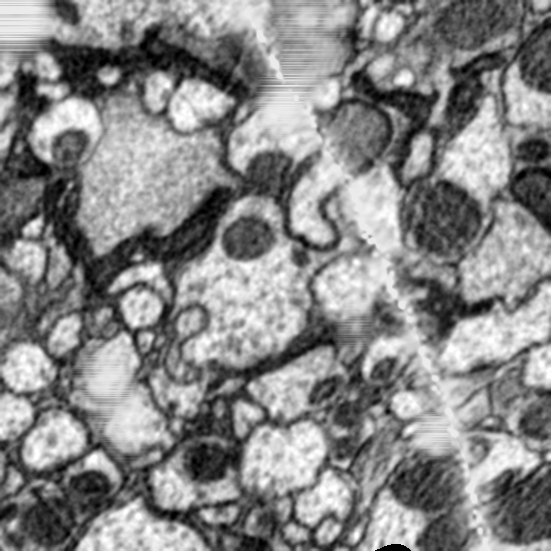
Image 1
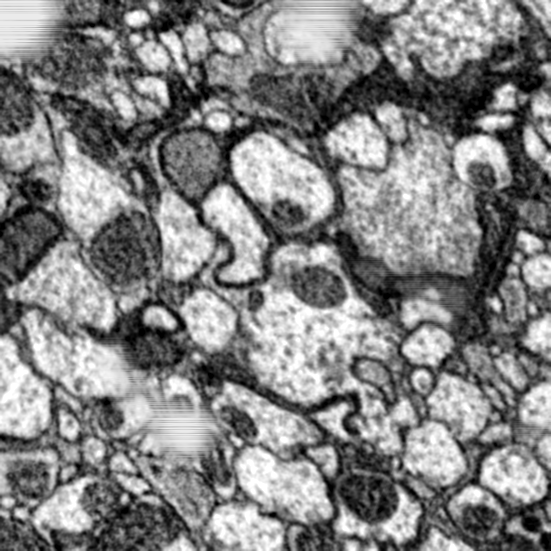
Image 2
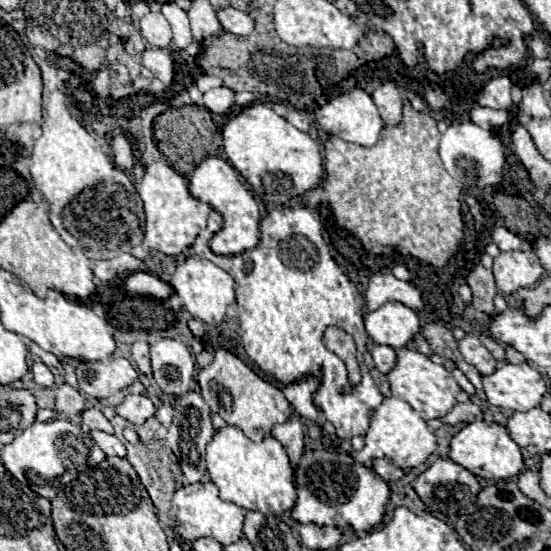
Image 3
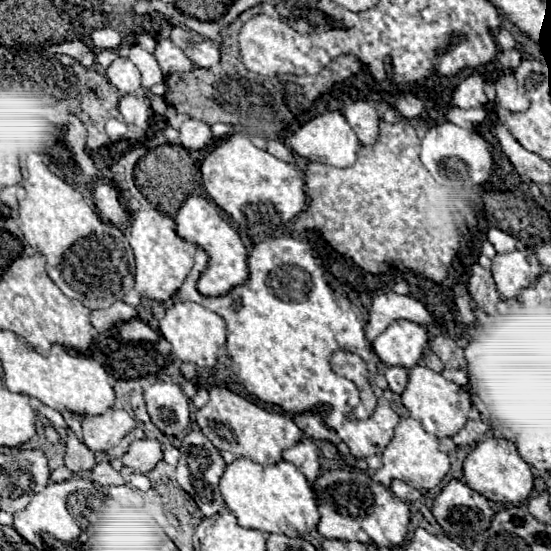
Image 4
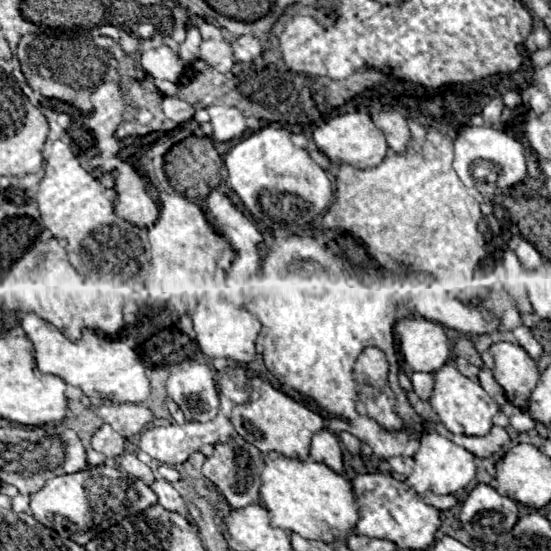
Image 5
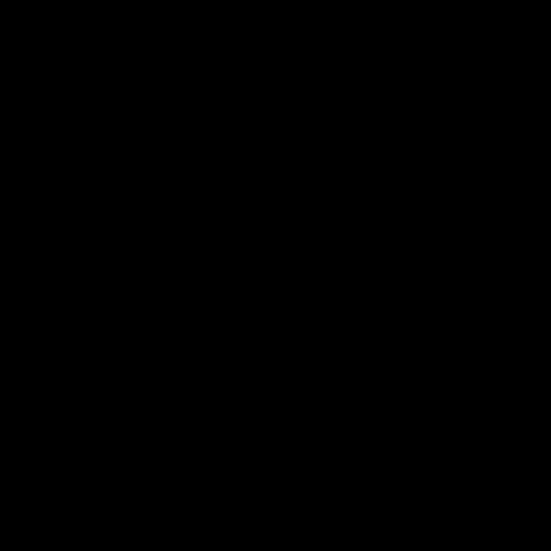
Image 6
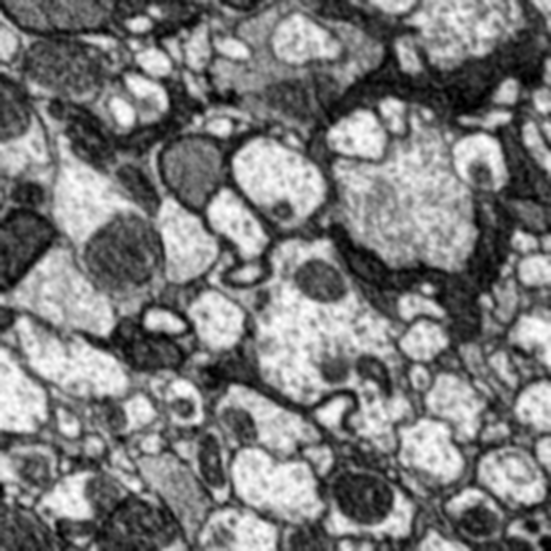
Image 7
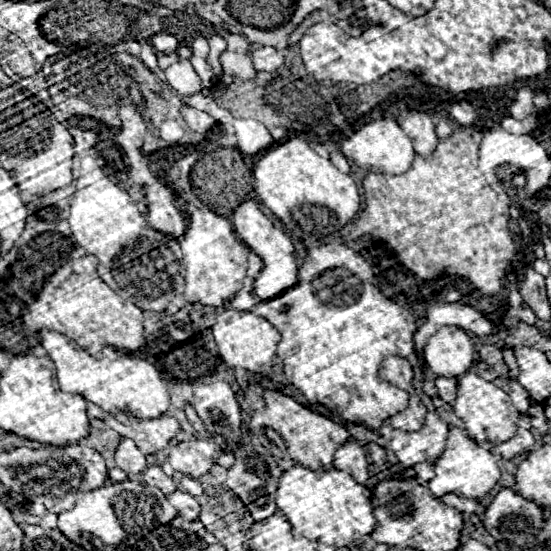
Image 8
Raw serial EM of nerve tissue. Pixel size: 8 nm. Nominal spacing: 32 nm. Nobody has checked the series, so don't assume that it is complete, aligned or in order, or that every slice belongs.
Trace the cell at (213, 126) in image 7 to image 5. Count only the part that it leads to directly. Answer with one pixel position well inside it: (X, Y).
(230, 123)

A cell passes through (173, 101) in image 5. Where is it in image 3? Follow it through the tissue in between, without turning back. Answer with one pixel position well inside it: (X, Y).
(160, 62)

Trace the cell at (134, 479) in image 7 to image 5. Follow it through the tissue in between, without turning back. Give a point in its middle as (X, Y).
(168, 498)

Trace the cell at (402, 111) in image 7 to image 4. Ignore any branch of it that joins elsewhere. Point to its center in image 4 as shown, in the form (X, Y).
(362, 117)

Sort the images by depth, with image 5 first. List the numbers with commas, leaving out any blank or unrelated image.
5, 8, 1, 4, 3, 2, 7

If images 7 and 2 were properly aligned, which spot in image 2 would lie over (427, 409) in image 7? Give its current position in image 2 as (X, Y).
(430, 411)

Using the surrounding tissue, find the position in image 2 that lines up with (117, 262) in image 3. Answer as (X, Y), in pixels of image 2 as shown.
(136, 295)

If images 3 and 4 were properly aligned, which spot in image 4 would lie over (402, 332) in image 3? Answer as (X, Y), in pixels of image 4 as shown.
(412, 349)

